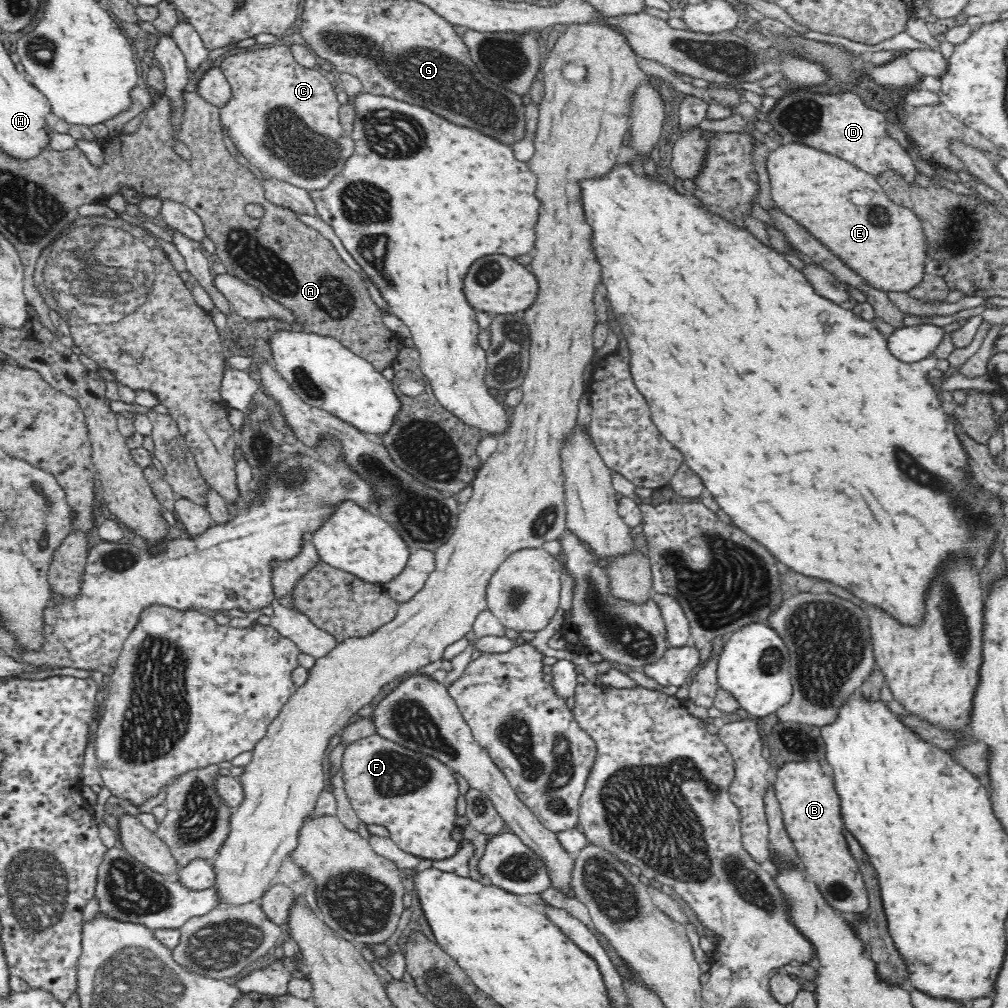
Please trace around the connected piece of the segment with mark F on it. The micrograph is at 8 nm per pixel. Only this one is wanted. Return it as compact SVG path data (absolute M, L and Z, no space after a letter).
M377 733L348 743L341 762L345 792L360 820L384 826L406 854L428 860L452 858L458 842L452 838L460 796L454 772L446 763L416 752Z

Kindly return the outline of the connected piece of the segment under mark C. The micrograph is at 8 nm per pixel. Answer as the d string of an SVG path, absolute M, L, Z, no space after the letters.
M284 45L230 56L219 68L233 91L230 102L220 108L220 124L240 155L255 165L263 178L280 179L307 191L327 187L355 152L350 134L340 124L340 102L327 76L318 67L302 66Z

